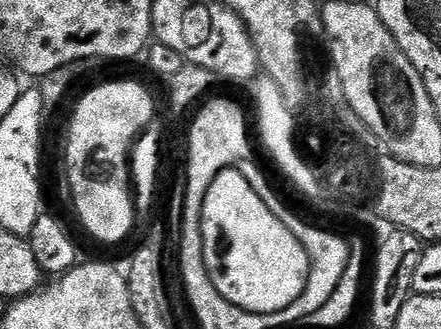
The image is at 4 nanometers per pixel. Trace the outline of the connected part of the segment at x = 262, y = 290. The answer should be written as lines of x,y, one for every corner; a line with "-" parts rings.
224,168
207,190
201,211
203,262
217,295
227,302
248,312
278,312
303,294
309,259
299,238
251,190
250,177
237,171

